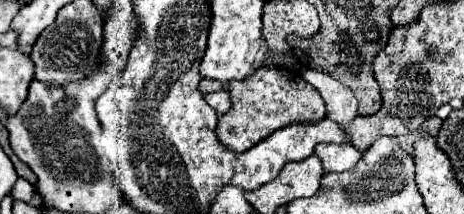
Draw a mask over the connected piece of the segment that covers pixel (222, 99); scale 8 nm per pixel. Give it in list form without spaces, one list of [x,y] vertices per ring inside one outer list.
[[[222,89],[222,91],[216,91],[216,93],[208,93],[204,95],[204,101],[218,113],[218,115],[224,115],[228,109],[230,109],[230,95]]]

